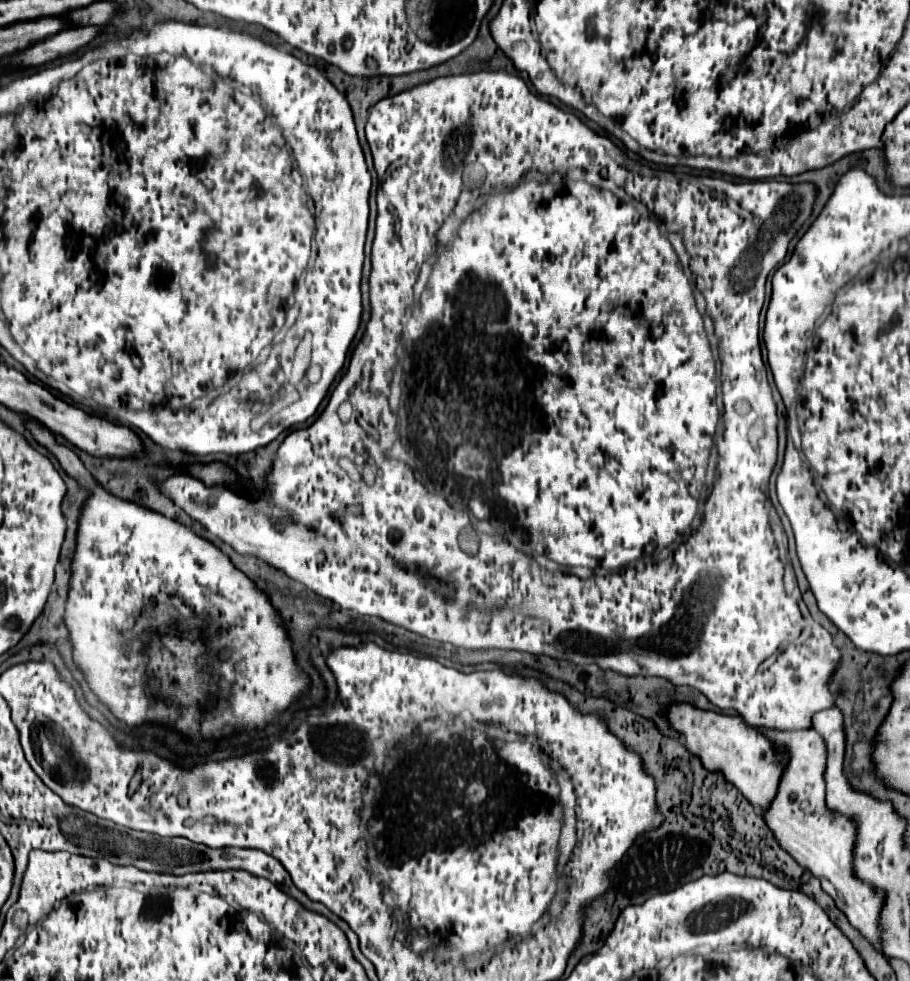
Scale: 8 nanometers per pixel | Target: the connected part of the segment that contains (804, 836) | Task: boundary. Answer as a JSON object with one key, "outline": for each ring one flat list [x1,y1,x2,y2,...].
{"outline":[[757,728,767,740,775,744,775,748,787,750,787,764,783,768,779,790,771,804,761,812,765,824,773,832,777,844,791,854,803,868,807,868,813,876,821,880,823,890,835,900,837,908,845,912,849,922,867,936,881,950,879,944,879,912,883,894,861,880,855,880,851,872,851,844,855,842,855,824,845,816,827,810,825,804,825,784,823,784,823,768,825,768,825,748,823,738,815,730,775,730,775,728]]}

